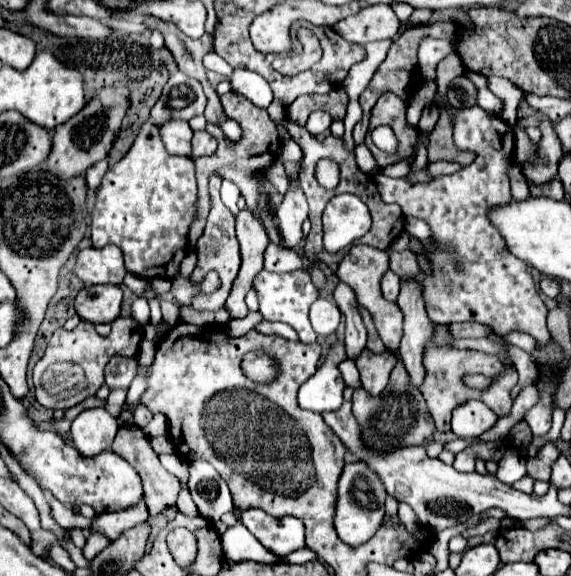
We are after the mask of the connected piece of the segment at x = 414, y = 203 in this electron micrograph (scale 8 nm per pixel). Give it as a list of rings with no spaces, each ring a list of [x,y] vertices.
[[[435,95],[433,103],[441,105],[449,113],[451,123],[453,123],[453,143],[457,145],[457,149],[475,153],[475,161],[469,167],[461,169],[459,173],[432,178],[425,183],[414,184],[405,178],[385,177],[383,173],[375,177],[377,189],[385,203],[395,201],[403,209],[403,213],[423,219],[431,227],[433,241],[429,247],[423,245],[423,255],[431,261],[431,273],[425,273],[419,267],[417,255],[413,251],[397,253],[397,251],[387,249],[389,259],[391,259],[391,271],[397,273],[401,281],[415,279],[421,285],[425,309],[433,323],[479,321],[479,323],[489,325],[497,335],[507,335],[511,331],[525,331],[525,333],[533,335],[541,347],[547,347],[551,343],[551,333],[545,323],[547,307],[539,299],[539,293],[535,289],[527,263],[513,257],[513,253],[509,253],[505,239],[501,239],[501,233],[489,221],[491,209],[505,207],[507,203],[511,203],[509,163],[511,163],[513,151],[515,151],[515,133],[501,117],[493,117],[491,113],[485,113],[479,105],[473,105],[469,109],[453,109],[453,105],[449,105],[449,99],[441,97],[441,95]]]

